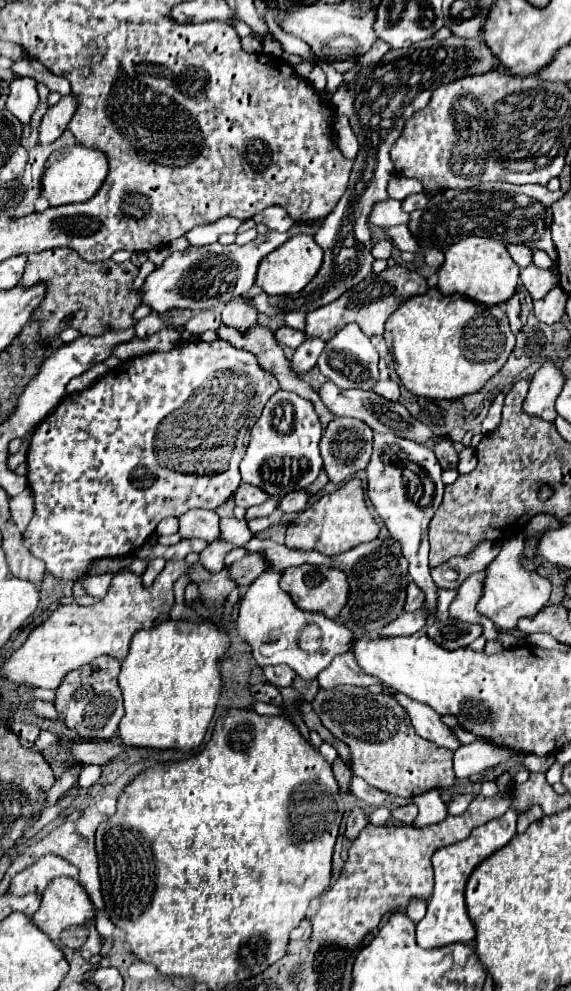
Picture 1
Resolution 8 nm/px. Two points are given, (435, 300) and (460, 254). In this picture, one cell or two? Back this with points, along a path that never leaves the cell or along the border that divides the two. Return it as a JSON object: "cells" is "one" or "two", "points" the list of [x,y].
{"cells":"two","points":[[437,287],[445,295],[463,294],[466,298],[470,298],[470,300],[478,301],[478,304],[485,304],[486,306],[504,304]]}

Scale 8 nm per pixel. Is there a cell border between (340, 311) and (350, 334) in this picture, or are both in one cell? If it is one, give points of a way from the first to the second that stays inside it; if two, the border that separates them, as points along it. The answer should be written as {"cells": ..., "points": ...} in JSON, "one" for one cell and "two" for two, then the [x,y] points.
{"cells":"two","points":[[325,343],[331,340],[346,324],[351,323],[358,324],[366,333],[366,336],[371,337]]}

